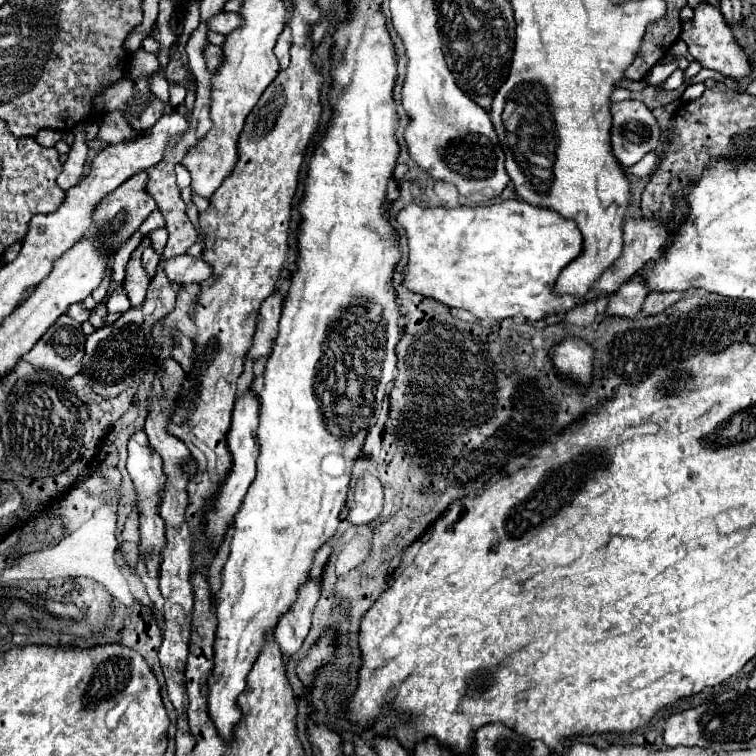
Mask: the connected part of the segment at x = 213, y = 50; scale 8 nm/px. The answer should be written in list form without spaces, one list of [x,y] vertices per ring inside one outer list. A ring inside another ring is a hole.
[[[209,44],[209,46],[207,46],[207,50],[205,50],[205,58],[207,58],[207,68],[209,68],[211,72],[215,72],[215,70],[217,70],[217,66],[223,62],[221,48],[219,48],[219,46]]]

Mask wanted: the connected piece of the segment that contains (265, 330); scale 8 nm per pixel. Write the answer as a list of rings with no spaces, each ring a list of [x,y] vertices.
[[[279,290],[263,300],[263,306],[259,310],[259,316],[257,316],[257,328],[255,328],[253,344],[249,348],[247,358],[257,360],[257,358],[271,352],[273,340],[277,336],[277,322],[279,322],[281,306],[283,306],[283,298],[281,298]]]

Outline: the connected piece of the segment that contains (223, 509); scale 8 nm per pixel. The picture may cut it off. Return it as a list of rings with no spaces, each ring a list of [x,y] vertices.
[[[249,388],[247,392],[243,392],[237,402],[235,402],[235,410],[233,410],[233,420],[231,420],[231,430],[227,434],[227,444],[233,456],[233,466],[229,476],[223,480],[221,490],[215,498],[215,510],[211,514],[207,514],[207,524],[205,524],[205,534],[215,542],[221,544],[225,538],[225,532],[231,528],[233,524],[233,516],[237,514],[245,492],[249,488],[249,484],[255,478],[255,460],[259,454],[259,446],[257,446],[257,438],[255,438],[255,430],[257,430],[257,414],[259,414],[259,398],[253,394],[253,390]]]

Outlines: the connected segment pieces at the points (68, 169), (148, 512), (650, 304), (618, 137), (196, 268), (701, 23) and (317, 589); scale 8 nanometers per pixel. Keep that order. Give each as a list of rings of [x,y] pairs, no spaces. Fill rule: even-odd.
[[[83,122],[79,128],[75,128],[75,144],[71,146],[69,158],[63,164],[63,172],[57,176],[57,184],[63,190],[69,190],[71,186],[75,186],[81,180],[83,174],[83,164],[85,164],[85,156],[87,156],[87,144],[85,144],[85,126],[89,122]]]
[[[143,430],[133,432],[133,436],[127,442],[127,450],[129,450],[129,458],[127,458],[127,470],[131,474],[131,480],[135,484],[137,490],[137,510],[139,510],[139,532],[141,532],[141,560],[147,564],[147,572],[149,576],[157,576],[159,574],[159,558],[161,558],[161,550],[165,548],[165,522],[159,516],[159,502],[161,502],[161,494],[163,494],[163,486],[165,486],[165,474],[163,474],[163,464],[161,458],[155,450],[151,450],[147,434]]]
[[[651,292],[641,306],[641,314],[655,316],[655,314],[663,312],[665,308],[669,308],[671,304],[675,304],[679,298],[683,298],[681,292]]]
[[[639,100],[611,106],[611,150],[621,166],[633,166],[659,144],[659,126],[649,108]]]
[[[183,254],[179,258],[171,258],[171,260],[163,262],[163,272],[175,284],[189,284],[189,282],[199,284],[205,278],[209,278],[213,270],[201,258],[193,258],[193,256]]]
[[[707,2],[699,4],[695,8],[695,18],[691,22],[683,24],[681,38],[687,42],[691,56],[703,68],[715,70],[715,72],[719,72],[721,76],[725,76],[725,78],[729,78],[733,82],[739,82],[741,78],[745,78],[751,72],[751,64],[749,64],[743,48],[735,42],[735,38],[731,34],[731,28],[727,26],[721,10],[715,8],[715,6],[711,6],[711,4],[707,4]]]
[[[311,578],[299,586],[299,598],[295,600],[295,606],[287,610],[287,614],[277,622],[273,636],[285,656],[291,656],[295,650],[301,648],[309,626],[311,626],[311,614],[315,610],[315,604],[321,596],[321,578]]]

